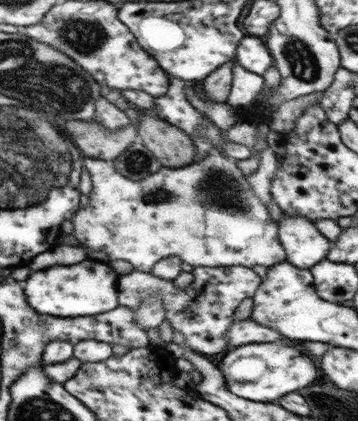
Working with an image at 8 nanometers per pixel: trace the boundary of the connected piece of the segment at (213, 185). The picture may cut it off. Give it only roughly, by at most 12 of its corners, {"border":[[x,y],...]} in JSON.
{"border":[[212,151],[142,180],[83,157],[74,238],[150,273],[286,261],[279,224]]}

